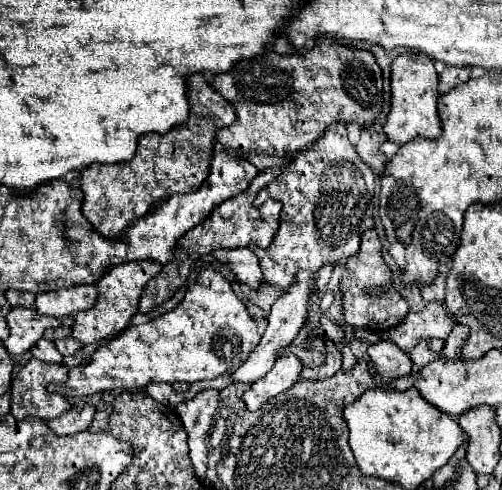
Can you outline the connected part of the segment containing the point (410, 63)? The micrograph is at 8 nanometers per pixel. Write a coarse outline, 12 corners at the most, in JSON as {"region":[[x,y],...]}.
{"region":[[398,55],[388,141],[438,139],[438,75],[428,55]]}

